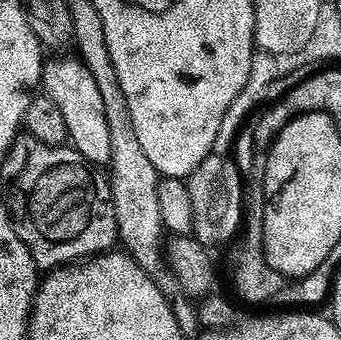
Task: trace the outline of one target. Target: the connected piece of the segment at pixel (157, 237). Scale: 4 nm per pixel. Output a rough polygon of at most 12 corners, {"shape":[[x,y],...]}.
{"shape":[[78,34],[112,140],[110,186],[125,253],[164,262],[160,175],[136,136],[104,34]]}

